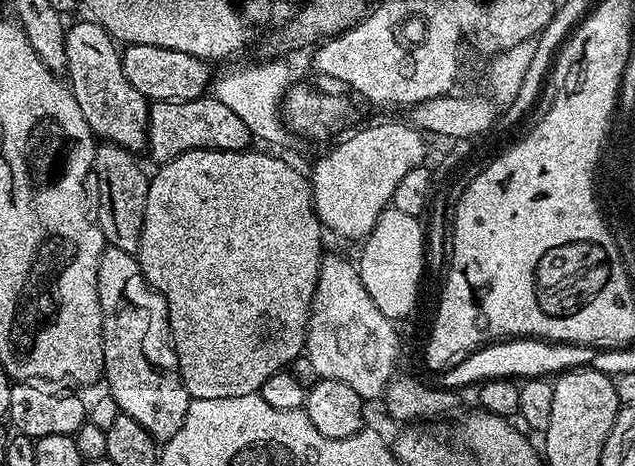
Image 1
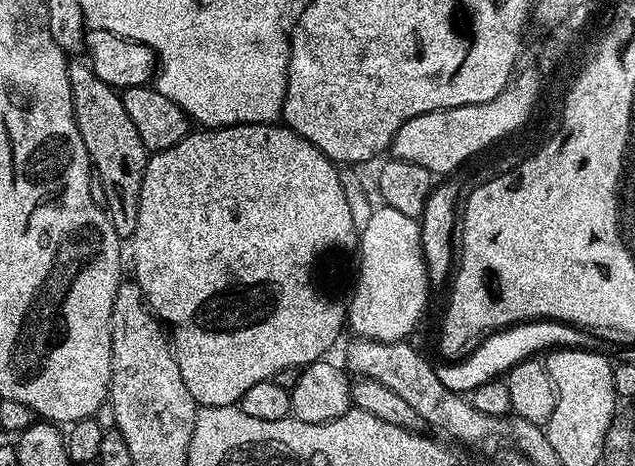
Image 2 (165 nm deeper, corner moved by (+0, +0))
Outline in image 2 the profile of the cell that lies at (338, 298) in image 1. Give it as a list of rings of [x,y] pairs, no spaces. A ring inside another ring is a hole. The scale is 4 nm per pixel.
[[[363,338],[353,341],[348,348],[347,371],[357,377],[374,378],[374,382],[382,382],[382,386],[390,386],[394,394],[400,395],[402,402],[406,402],[413,410],[418,410],[429,429],[432,427],[440,432],[449,432],[454,439],[461,440],[464,444],[484,444],[499,428],[501,431],[502,424],[497,417],[481,414],[479,410],[474,410],[474,406],[470,406],[467,395],[442,386],[434,364],[418,349],[411,348],[411,343],[383,344]]]

